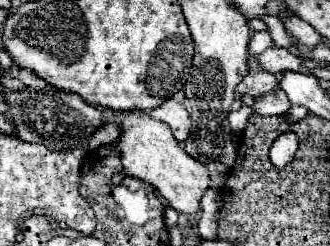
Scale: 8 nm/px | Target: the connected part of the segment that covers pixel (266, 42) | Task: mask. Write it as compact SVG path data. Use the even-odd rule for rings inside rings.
M254 32L248 44L248 54L262 54L266 48L270 48L270 44L272 44L270 32Z

